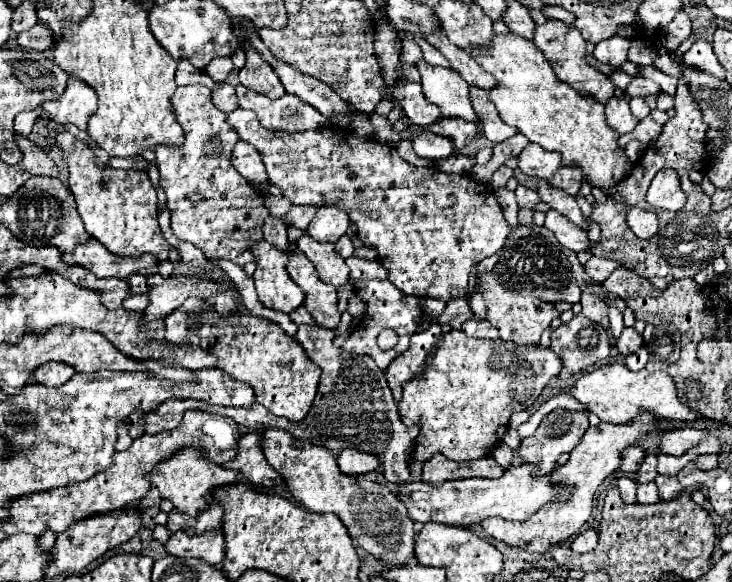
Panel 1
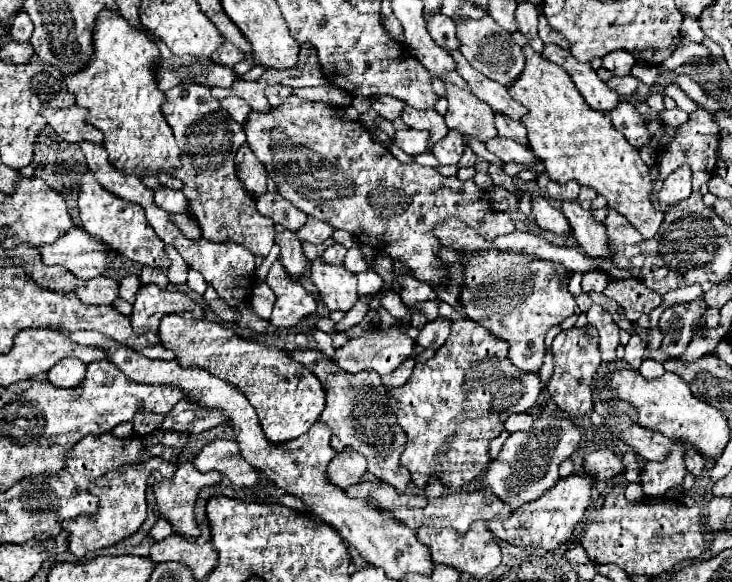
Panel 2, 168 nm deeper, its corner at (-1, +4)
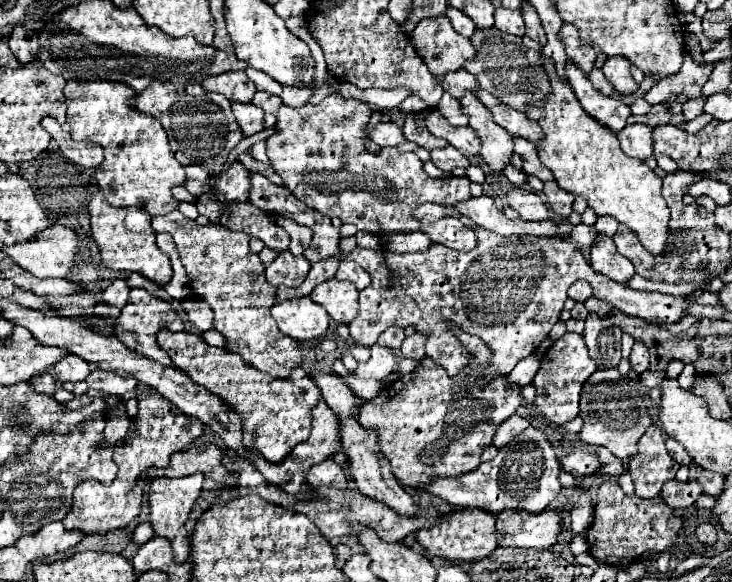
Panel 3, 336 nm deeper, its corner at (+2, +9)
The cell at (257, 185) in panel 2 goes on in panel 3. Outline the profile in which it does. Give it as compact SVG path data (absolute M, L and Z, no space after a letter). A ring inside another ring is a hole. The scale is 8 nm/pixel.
M232 162L228 170L210 178L212 192L222 202L246 202L250 196L250 170L240 162Z

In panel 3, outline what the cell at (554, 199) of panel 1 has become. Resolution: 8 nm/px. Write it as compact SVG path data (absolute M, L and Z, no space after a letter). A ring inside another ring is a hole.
M598 234L590 246L590 264L596 272L616 282L626 282L634 274L634 266L616 250L614 240L606 234Z

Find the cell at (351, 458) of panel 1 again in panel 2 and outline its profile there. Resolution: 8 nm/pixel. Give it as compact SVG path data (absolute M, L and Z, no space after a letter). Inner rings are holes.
M337 453L325 471L325 479L335 487L351 487L365 475L367 461L359 453Z

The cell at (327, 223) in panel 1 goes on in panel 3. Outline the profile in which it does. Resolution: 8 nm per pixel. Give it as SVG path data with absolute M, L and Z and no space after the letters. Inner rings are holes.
M278 218L276 224L282 226L288 232L288 236L290 236L290 252L294 256L300 256L310 246L312 230L308 226L300 226L300 224L296 224L294 220L288 220L288 218Z

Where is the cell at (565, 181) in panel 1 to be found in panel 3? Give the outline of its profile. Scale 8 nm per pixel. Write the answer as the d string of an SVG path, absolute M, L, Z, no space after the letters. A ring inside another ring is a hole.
M544 182L544 196L546 196L546 202L552 206L552 210L562 216L562 218L568 218L570 210L572 210L572 202L574 202L574 194L568 192L568 190L562 190L558 186L558 182Z

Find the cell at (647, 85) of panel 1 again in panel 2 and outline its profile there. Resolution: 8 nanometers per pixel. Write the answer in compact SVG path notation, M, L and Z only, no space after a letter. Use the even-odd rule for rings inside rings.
M625 75L625 77L611 77L611 79L605 81L605 85L607 85L609 89L617 91L619 95L633 95L639 83L641 83L641 81L635 79L635 77L631 77L631 75Z

